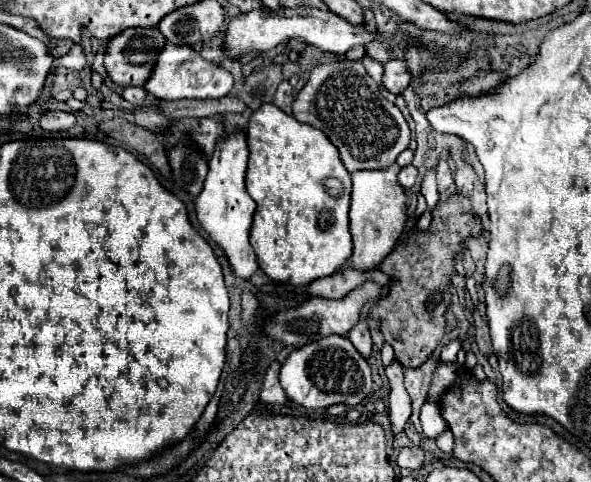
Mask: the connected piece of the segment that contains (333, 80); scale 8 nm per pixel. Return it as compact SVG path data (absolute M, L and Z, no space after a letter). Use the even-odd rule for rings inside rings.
M338 60L338 62L328 62L328 64L318 64L310 72L308 82L304 88L298 92L294 100L294 118L310 124L318 130L322 130L328 140L338 148L342 162L348 172L358 172L358 170L382 170L388 168L390 164L396 162L396 156L408 148L410 144L410 128L408 122L404 120L400 108L392 102L388 102L380 94L380 86L366 74L364 66L360 62L352 60Z

